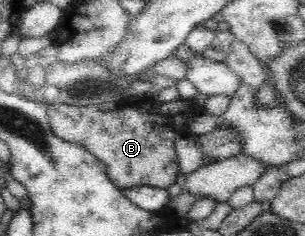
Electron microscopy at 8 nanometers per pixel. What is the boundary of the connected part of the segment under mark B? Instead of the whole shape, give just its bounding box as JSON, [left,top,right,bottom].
[48,97,198,191]

